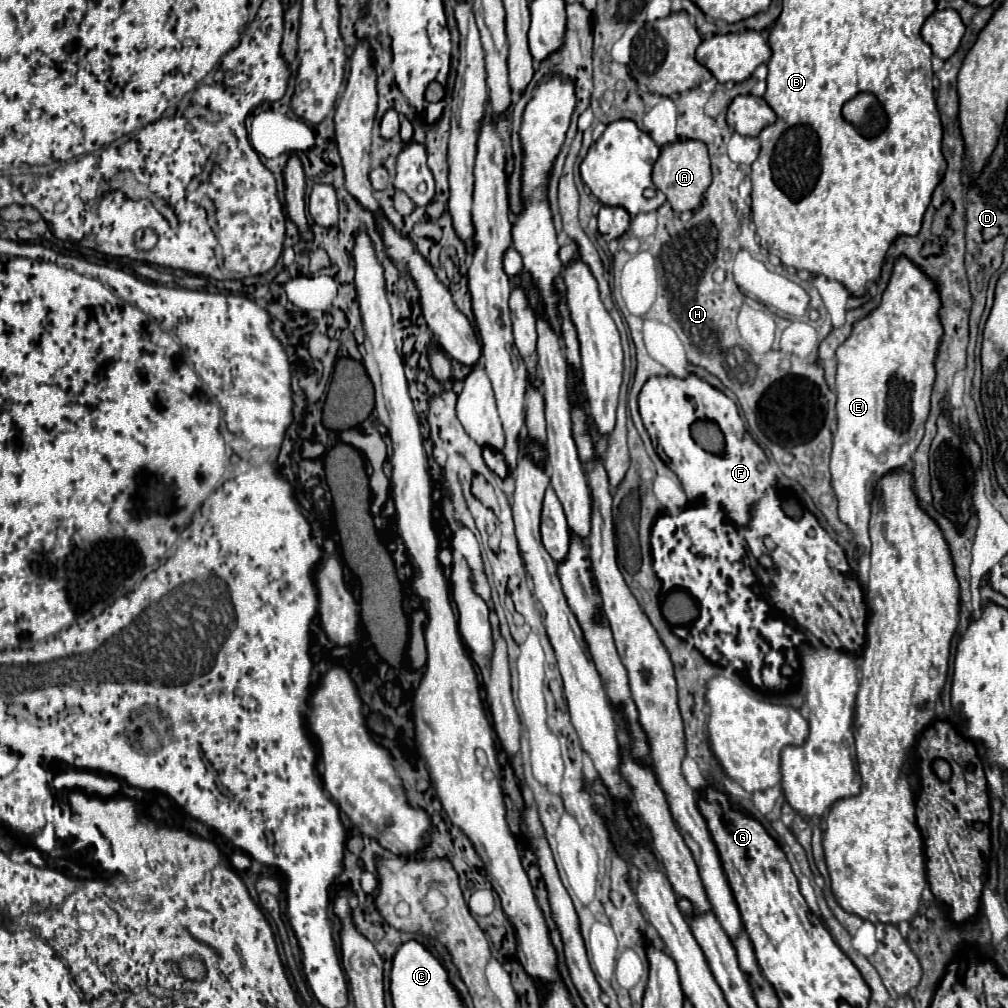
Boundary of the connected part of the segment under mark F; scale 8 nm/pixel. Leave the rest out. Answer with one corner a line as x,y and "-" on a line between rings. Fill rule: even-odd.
651,377
639,393
639,413
657,455
681,479
691,503
719,503
731,513
731,519
735,519
733,525
745,527
755,501
767,491
777,489
777,479
769,459
765,451
749,437
737,405
725,393
717,391
699,377
-
699,419
709,419
719,425
725,435
725,457
705,453
695,443
691,425

